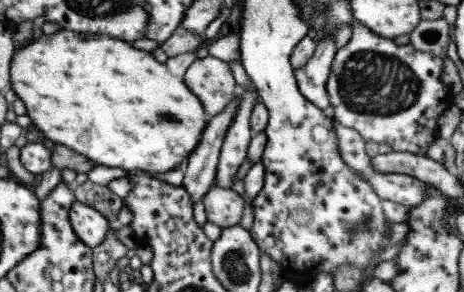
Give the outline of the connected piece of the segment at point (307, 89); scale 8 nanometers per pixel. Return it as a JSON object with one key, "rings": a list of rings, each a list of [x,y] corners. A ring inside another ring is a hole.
{"rings":[[[333,34],[322,37],[316,43],[311,59],[303,67],[293,70],[298,92],[319,109],[329,104],[325,86],[336,51]]]}

